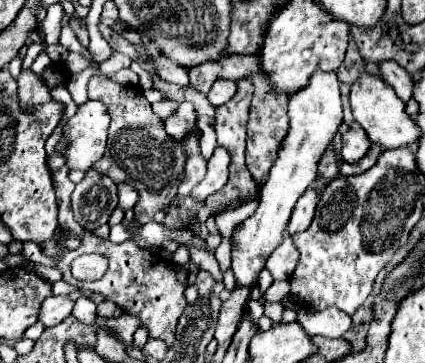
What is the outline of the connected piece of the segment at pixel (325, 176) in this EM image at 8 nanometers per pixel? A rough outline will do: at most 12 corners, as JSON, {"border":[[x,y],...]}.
{"border":[[328,149],[314,187],[320,191],[336,177],[336,157]]}

